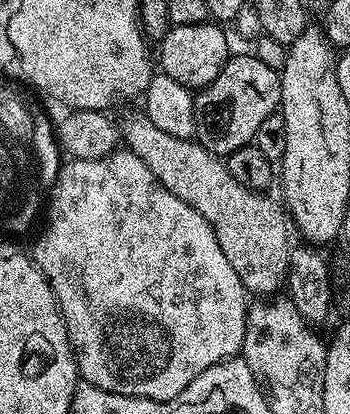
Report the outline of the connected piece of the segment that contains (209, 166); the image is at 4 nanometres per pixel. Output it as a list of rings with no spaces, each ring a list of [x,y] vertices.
[[[142,109],[129,111],[123,122],[121,118],[121,138],[126,149],[136,154],[177,200],[185,200],[189,208],[205,216],[209,228],[213,228],[213,236],[217,236],[217,244],[221,244],[221,252],[225,252],[225,260],[241,276],[248,295],[271,296],[274,290],[284,289],[287,269],[291,266],[292,231],[286,209],[278,201],[275,203],[270,193],[237,184],[220,155],[210,154],[192,139],[161,132]]]

